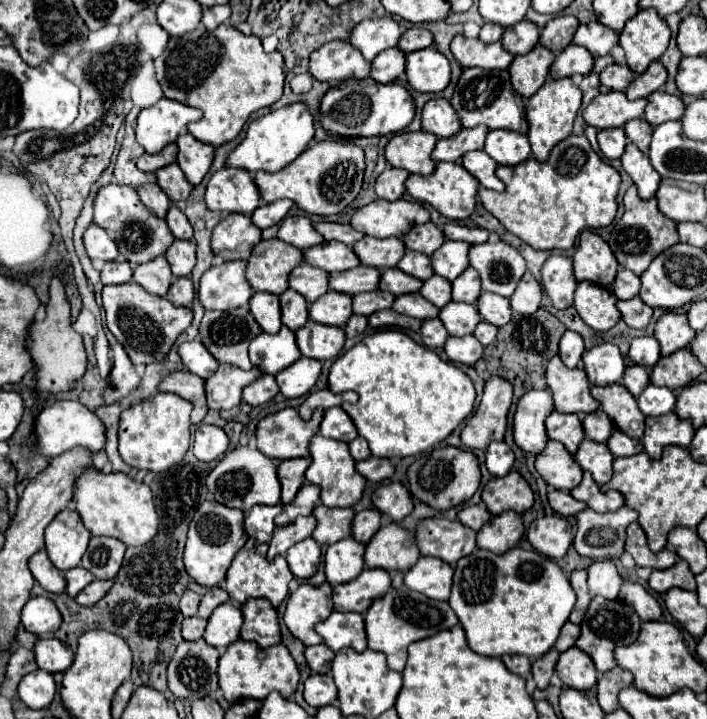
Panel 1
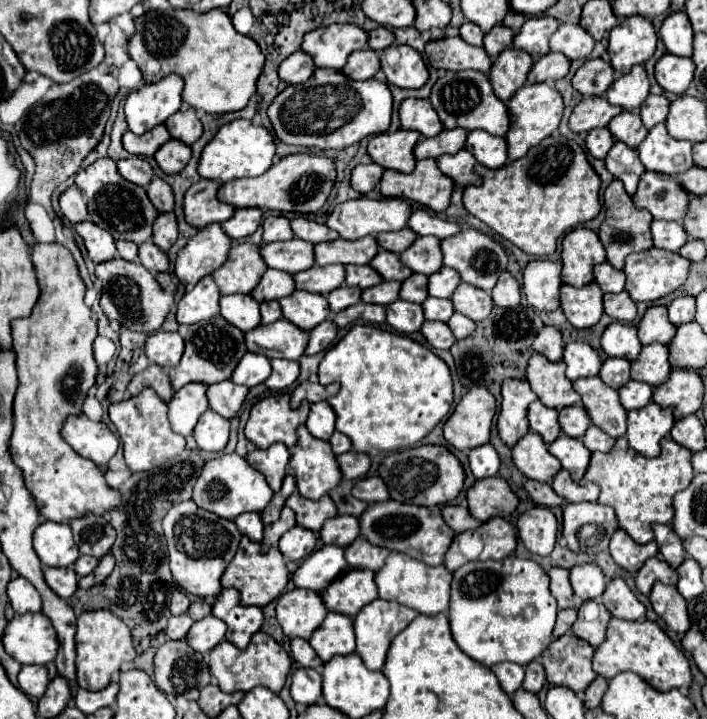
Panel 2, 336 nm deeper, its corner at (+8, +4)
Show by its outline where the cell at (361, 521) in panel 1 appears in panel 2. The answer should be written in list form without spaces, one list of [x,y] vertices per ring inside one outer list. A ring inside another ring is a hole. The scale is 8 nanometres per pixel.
[[[334,516],[326,520],[320,530],[320,538],[324,544],[336,544],[340,548],[348,548],[360,534],[358,518],[354,516]]]

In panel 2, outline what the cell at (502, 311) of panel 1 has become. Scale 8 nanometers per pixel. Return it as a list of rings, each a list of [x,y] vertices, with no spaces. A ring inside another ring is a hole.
[[[460,282],[458,288],[454,290],[452,304],[454,304],[456,312],[468,316],[474,322],[484,320],[490,314],[492,306],[494,306],[490,294],[486,294],[480,288],[474,288],[474,286],[466,284],[466,282]]]

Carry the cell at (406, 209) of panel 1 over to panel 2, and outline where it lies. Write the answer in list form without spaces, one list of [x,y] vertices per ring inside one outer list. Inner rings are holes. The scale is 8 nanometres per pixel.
[[[356,198],[356,200],[348,200],[342,204],[336,204],[336,208],[330,212],[326,226],[336,230],[340,234],[340,238],[344,240],[358,240],[362,236],[376,236],[380,232],[392,232],[392,230],[400,230],[406,226],[408,216],[412,214],[412,208],[408,202],[404,202],[402,198],[380,198],[380,200],[370,200],[370,198]]]

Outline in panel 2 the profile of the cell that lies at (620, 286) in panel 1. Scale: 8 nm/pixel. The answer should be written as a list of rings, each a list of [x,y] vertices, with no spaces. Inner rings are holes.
[[[608,262],[594,266],[594,280],[602,292],[622,292],[624,290],[624,272],[612,268]]]

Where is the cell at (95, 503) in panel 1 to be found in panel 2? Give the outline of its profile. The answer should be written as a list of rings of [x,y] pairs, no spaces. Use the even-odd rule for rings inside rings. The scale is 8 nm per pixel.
[[[60,242],[50,244],[34,244],[32,260],[36,266],[36,276],[40,282],[40,298],[28,318],[18,318],[12,324],[12,338],[14,338],[14,352],[16,352],[16,366],[18,366],[18,390],[14,398],[14,430],[8,442],[12,462],[22,470],[24,484],[28,492],[34,496],[40,514],[46,520],[54,522],[70,522],[72,518],[84,516],[86,512],[104,514],[120,504],[118,490],[110,488],[104,480],[100,468],[84,460],[82,456],[74,454],[74,450],[62,440],[60,430],[62,424],[70,414],[80,414],[84,398],[88,390],[96,384],[98,364],[92,354],[92,342],[98,336],[96,322],[92,320],[90,308],[84,304],[86,286],[80,278],[76,260],[72,252],[62,246]]]

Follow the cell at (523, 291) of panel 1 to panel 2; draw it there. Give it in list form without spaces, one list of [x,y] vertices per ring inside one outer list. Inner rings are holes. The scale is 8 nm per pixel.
[[[502,272],[498,278],[498,284],[492,290],[492,300],[502,308],[514,308],[520,304],[520,286],[510,272]]]

